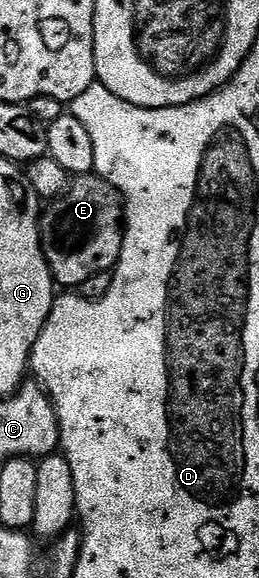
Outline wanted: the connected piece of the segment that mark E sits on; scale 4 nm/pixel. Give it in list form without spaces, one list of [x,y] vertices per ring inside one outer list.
[[[94,174],[75,177],[70,187],[41,211],[38,223],[50,275],[62,288],[78,288],[88,276],[113,271],[122,251],[123,233],[124,207],[119,195]]]

